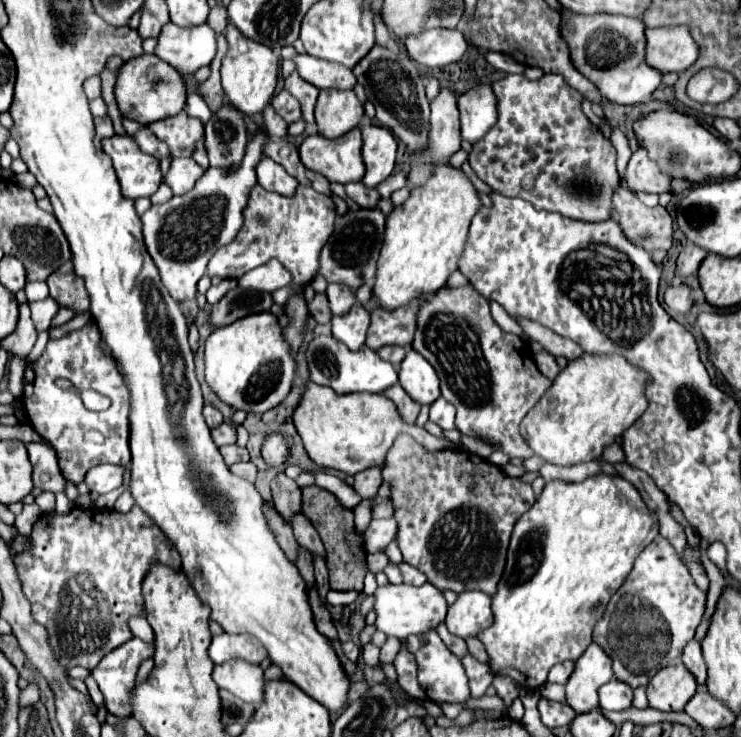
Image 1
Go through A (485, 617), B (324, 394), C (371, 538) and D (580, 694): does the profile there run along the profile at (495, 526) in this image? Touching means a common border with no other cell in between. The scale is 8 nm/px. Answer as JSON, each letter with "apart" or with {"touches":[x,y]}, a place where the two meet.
{"A":{"touches":[477,590]},"B":{"touches":[416,441]},"C":{"touches":[397,527]},"D":"apart"}

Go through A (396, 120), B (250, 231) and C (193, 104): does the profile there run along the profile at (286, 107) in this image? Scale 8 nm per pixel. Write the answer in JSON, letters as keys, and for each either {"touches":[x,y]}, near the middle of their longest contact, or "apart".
{"A":"apart","B":"apart","C":"apart"}

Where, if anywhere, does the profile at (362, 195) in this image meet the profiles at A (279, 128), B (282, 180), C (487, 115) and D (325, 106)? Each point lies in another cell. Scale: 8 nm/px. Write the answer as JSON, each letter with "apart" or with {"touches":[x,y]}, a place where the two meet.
{"A":"apart","B":"apart","C":"apart","D":"apart"}

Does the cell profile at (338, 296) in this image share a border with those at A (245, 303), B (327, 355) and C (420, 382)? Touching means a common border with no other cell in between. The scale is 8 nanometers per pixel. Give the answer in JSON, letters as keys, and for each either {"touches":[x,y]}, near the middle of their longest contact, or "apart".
{"A":"apart","B":"apart","C":"apart"}

